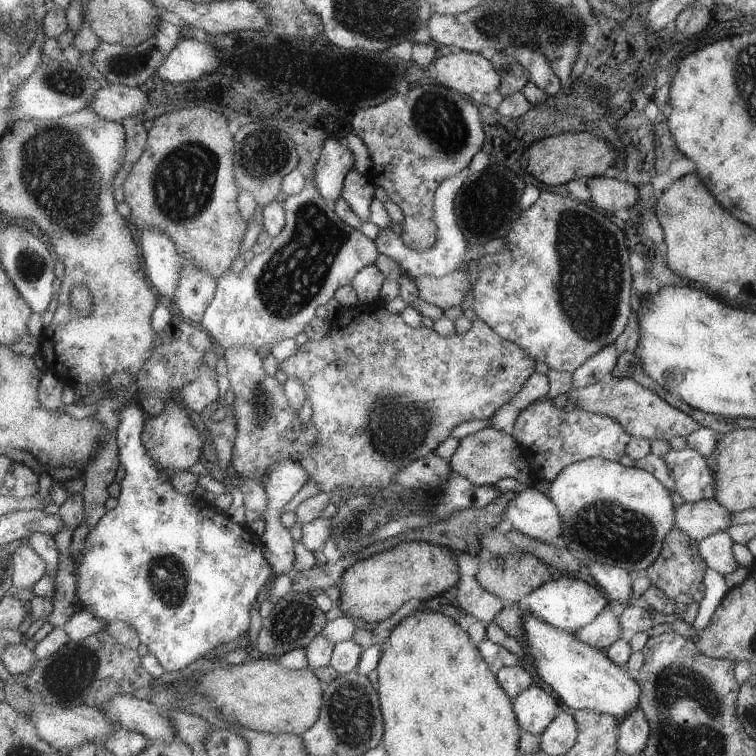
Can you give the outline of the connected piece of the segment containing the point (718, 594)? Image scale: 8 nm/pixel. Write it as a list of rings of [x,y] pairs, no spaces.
[[[712,568],[706,570],[704,576],[706,596],[699,603],[701,606],[701,614],[695,620],[695,624],[693,624],[699,630],[698,633],[702,633],[709,628],[715,611],[721,606],[721,602],[723,602],[723,599],[731,589],[727,586],[727,580],[725,580],[725,576],[723,575]]]

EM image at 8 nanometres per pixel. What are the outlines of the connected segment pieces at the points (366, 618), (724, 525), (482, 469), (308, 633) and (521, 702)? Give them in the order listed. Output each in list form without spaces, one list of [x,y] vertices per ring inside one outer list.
[[[410,541],[399,543],[389,550],[357,561],[341,576],[343,586],[338,606],[344,616],[349,617],[357,627],[361,627],[363,624],[371,627],[377,622],[391,618],[403,606],[403,603],[414,605],[421,600],[427,601],[435,597],[445,600],[445,592],[456,587],[461,578],[459,577],[459,566],[455,560],[458,554],[459,552],[445,547],[422,543],[421,541]]]
[[[717,498],[677,506],[676,527],[697,542],[733,526],[731,511]]]
[[[485,427],[472,435],[467,435],[459,441],[460,445],[457,452],[454,452],[449,460],[450,465],[455,473],[468,478],[472,483],[474,483],[475,486],[494,485],[497,484],[499,480],[503,480],[503,478],[507,477],[513,477],[517,481],[526,484],[529,487],[536,486],[533,479],[534,474],[530,469],[530,464],[527,460],[526,453],[522,449],[522,446],[517,442],[517,439],[513,434]]]
[[[291,590],[273,604],[270,615],[262,620],[262,629],[255,641],[264,658],[279,658],[295,649],[306,648],[322,634],[328,623],[327,616],[317,608],[313,598],[312,593]]]
[[[534,685],[514,698],[513,703],[522,730],[536,735],[545,733],[547,727],[561,714],[557,700]]]

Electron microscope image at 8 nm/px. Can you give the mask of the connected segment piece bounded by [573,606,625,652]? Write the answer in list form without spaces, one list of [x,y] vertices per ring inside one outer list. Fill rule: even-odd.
[[[608,606],[590,625],[584,626],[573,634],[584,643],[606,652],[624,633],[620,616],[613,614],[613,610]]]

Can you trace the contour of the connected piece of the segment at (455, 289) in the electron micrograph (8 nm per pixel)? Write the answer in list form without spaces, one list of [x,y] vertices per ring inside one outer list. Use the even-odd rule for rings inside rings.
[[[461,268],[449,277],[437,278],[432,276],[419,277],[413,280],[419,290],[419,296],[441,307],[443,310],[449,310],[453,306],[461,306],[469,290],[473,290],[474,282],[470,274]]]

